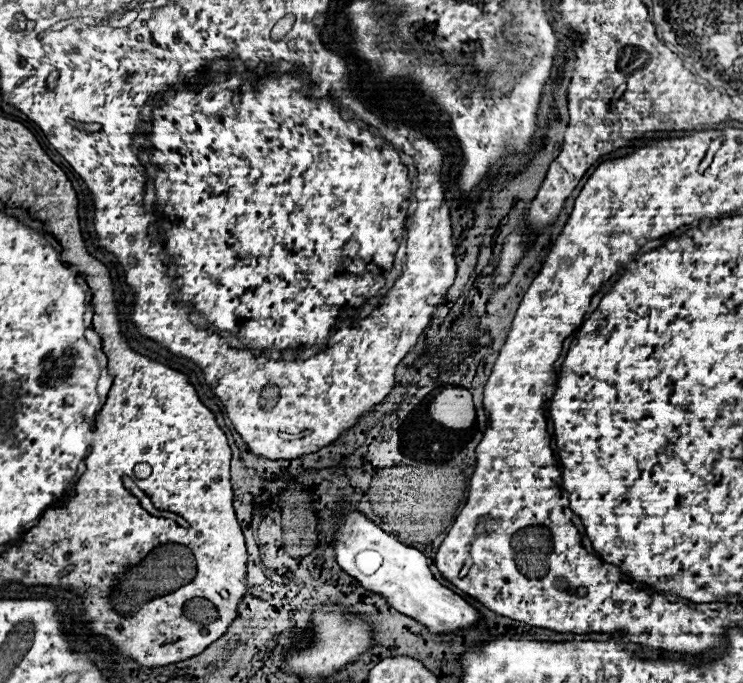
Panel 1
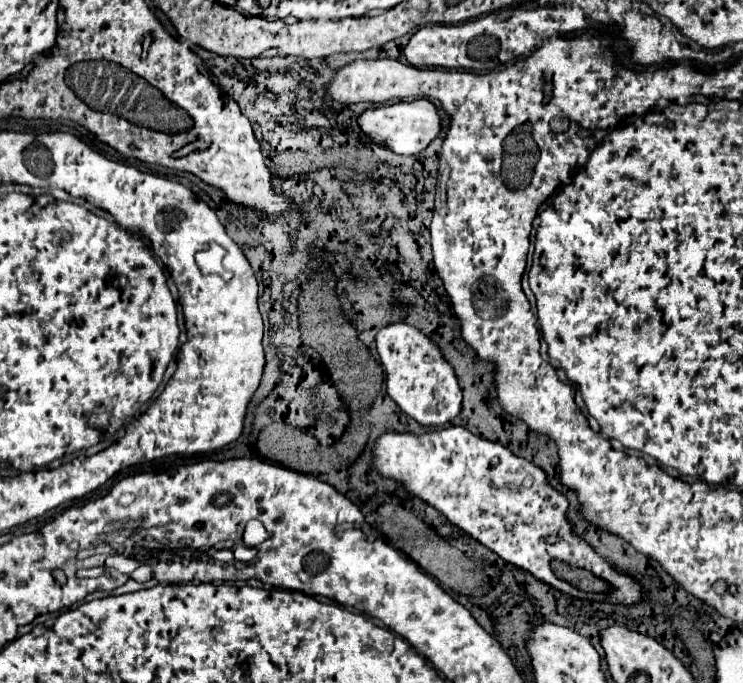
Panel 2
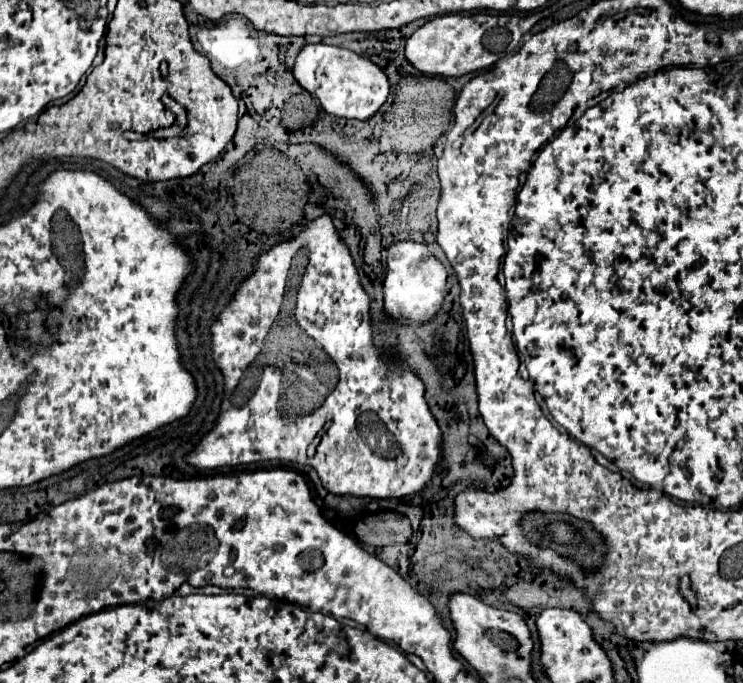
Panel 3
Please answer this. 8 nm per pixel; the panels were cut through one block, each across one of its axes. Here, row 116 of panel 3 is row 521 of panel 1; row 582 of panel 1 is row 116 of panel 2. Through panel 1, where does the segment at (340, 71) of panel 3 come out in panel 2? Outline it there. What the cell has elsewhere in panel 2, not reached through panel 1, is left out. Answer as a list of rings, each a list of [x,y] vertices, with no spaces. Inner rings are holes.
[[[414,100],[414,102],[398,102],[398,104],[390,104],[390,106],[378,106],[374,110],[366,110],[360,118],[358,118],[360,128],[364,130],[364,134],[368,134],[374,142],[378,144],[386,144],[392,152],[396,154],[418,154],[422,152],[438,134],[442,128],[442,120],[438,116],[436,106],[426,100]]]

